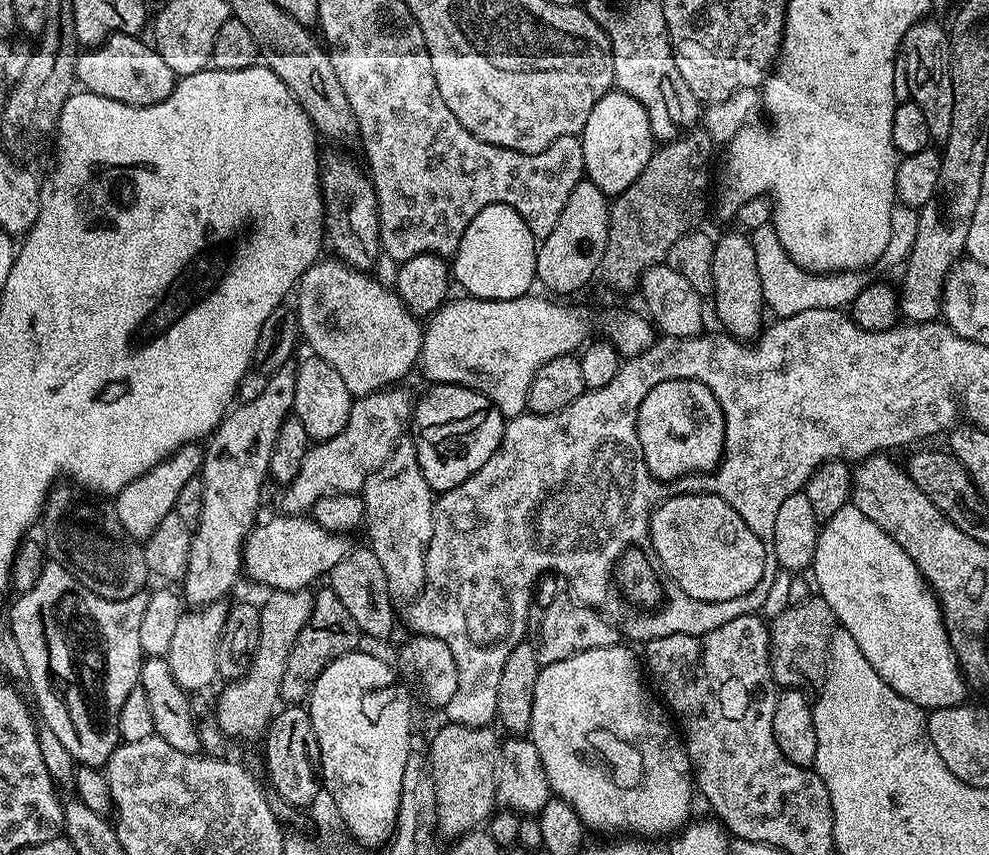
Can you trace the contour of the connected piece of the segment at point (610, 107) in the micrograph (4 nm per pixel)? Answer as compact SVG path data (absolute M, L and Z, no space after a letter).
M613 90L590 110L586 126L580 136L584 151L584 170L587 179L598 186L605 196L615 198L627 190L630 182L642 174L646 162L650 162L654 151L654 137L650 130L650 118L646 110L630 94Z

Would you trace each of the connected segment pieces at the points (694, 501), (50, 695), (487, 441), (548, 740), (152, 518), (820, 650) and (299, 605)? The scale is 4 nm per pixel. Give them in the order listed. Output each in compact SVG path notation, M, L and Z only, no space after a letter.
M710 493L669 495L652 512L651 544L663 570L696 601L729 601L765 581L767 545L722 498Z
M45 563L42 578L38 578L34 590L19 593L15 597L16 601L11 601L10 629L25 659L28 671L26 684L32 687L31 699L34 704L36 699L39 719L54 730L55 737L66 746L77 765L103 769L118 746L118 736L112 730L108 733L99 732L97 725L88 716L84 700L78 696L77 688L74 687L74 670L69 665L64 640L57 628L57 609L61 603L59 600L67 592L77 591L77 588L76 580L62 565Z
M432 384L424 397L415 401L410 421L410 436L416 445L416 457L420 473L432 487L433 493L439 494L454 490L466 478L470 478L486 463L486 458L498 450L504 433L506 418L480 392L466 388L462 384Z
M618 643L614 646L595 648L594 650L584 648L578 654L574 654L562 662L543 665L538 674L538 682L534 686L534 712L532 714L530 739L538 750L538 758L542 758L542 766L546 770L546 778L550 782L553 793L566 802L570 802L570 806L574 806L574 810L583 822L585 829L592 831L593 828L596 832L620 832L616 834L631 834L636 838L668 838L685 827L690 820L688 815L693 815L694 812L692 763L688 761L688 749L682 743L677 729L676 732L672 729L673 721L670 719L665 705L658 702L655 695L652 695L653 697L648 696L647 690L644 689L646 676L642 671L642 664L637 653L635 656L630 649L624 647L623 643Z
M199 443L182 446L172 455L167 456L158 466L154 466L142 478L134 478L130 486L126 486L122 491L116 493L114 497L114 507L118 514L118 522L138 542L148 539L154 530L158 530L158 522L166 518L176 507L178 494L188 479L199 476L200 468L204 465L204 448Z
M823 598L800 600L790 603L788 608L770 620L768 630L768 665L772 668L772 678L781 689L793 688L805 694L812 694L824 684L828 673L828 647L832 634L838 627L838 621L830 606Z
M307 588L293 592L272 590L267 595L264 604L259 605L258 650L254 650L254 658L246 674L225 683L220 697L214 700L218 726L224 731L224 735L233 741L252 740L255 736L265 735L281 703L280 691L282 690L282 674L286 671L286 658L290 658L290 650L298 634L302 634L302 626L306 626L312 613L313 593Z

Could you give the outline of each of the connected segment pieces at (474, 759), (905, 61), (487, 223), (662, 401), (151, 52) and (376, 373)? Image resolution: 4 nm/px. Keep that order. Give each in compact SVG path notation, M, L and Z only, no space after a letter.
M451 722L445 725L432 736L426 764L430 769L430 782L434 786L439 835L455 838L479 829L497 807L496 775L502 740L492 733L491 727L471 728Z
M932 18L920 20L906 30L902 45L902 80L908 83L907 95L926 114L928 129L933 137L948 135L954 110L954 82L952 81L952 41L949 33Z
M505 204L486 206L486 210L478 210L474 214L474 222L466 226L466 234L462 234L462 242L458 246L456 255L450 264L450 272L458 283L464 287L463 291L479 300L509 300L519 296L527 296L533 291L532 284L536 279L536 249L538 241L535 234L526 226L522 214Z
M671 380L654 386L654 390L642 398L636 429L646 466L652 477L661 482L677 482L686 475L709 473L724 456L724 412L718 406L718 398L697 380Z
M127 32L109 35L104 43L81 51L74 61L79 87L123 104L145 108L162 102L176 88L177 74L162 62L151 43L143 44L141 37Z
M339 258L331 259L317 260L298 281L294 292L294 311L300 321L300 335L303 343L306 342L312 347L309 348L311 355L330 362L330 366L338 370L352 397L368 396L403 381L400 379L408 372L408 348L400 341L400 335L404 328L412 328L418 324L418 320L393 289L381 286L367 271L345 264Z

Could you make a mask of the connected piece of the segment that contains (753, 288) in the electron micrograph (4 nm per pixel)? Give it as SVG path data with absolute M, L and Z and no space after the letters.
M728 232L714 243L714 286L710 297L716 303L716 316L725 333L741 342L752 342L765 327L766 305L762 294L762 278L758 278L758 262L754 259L751 235Z

